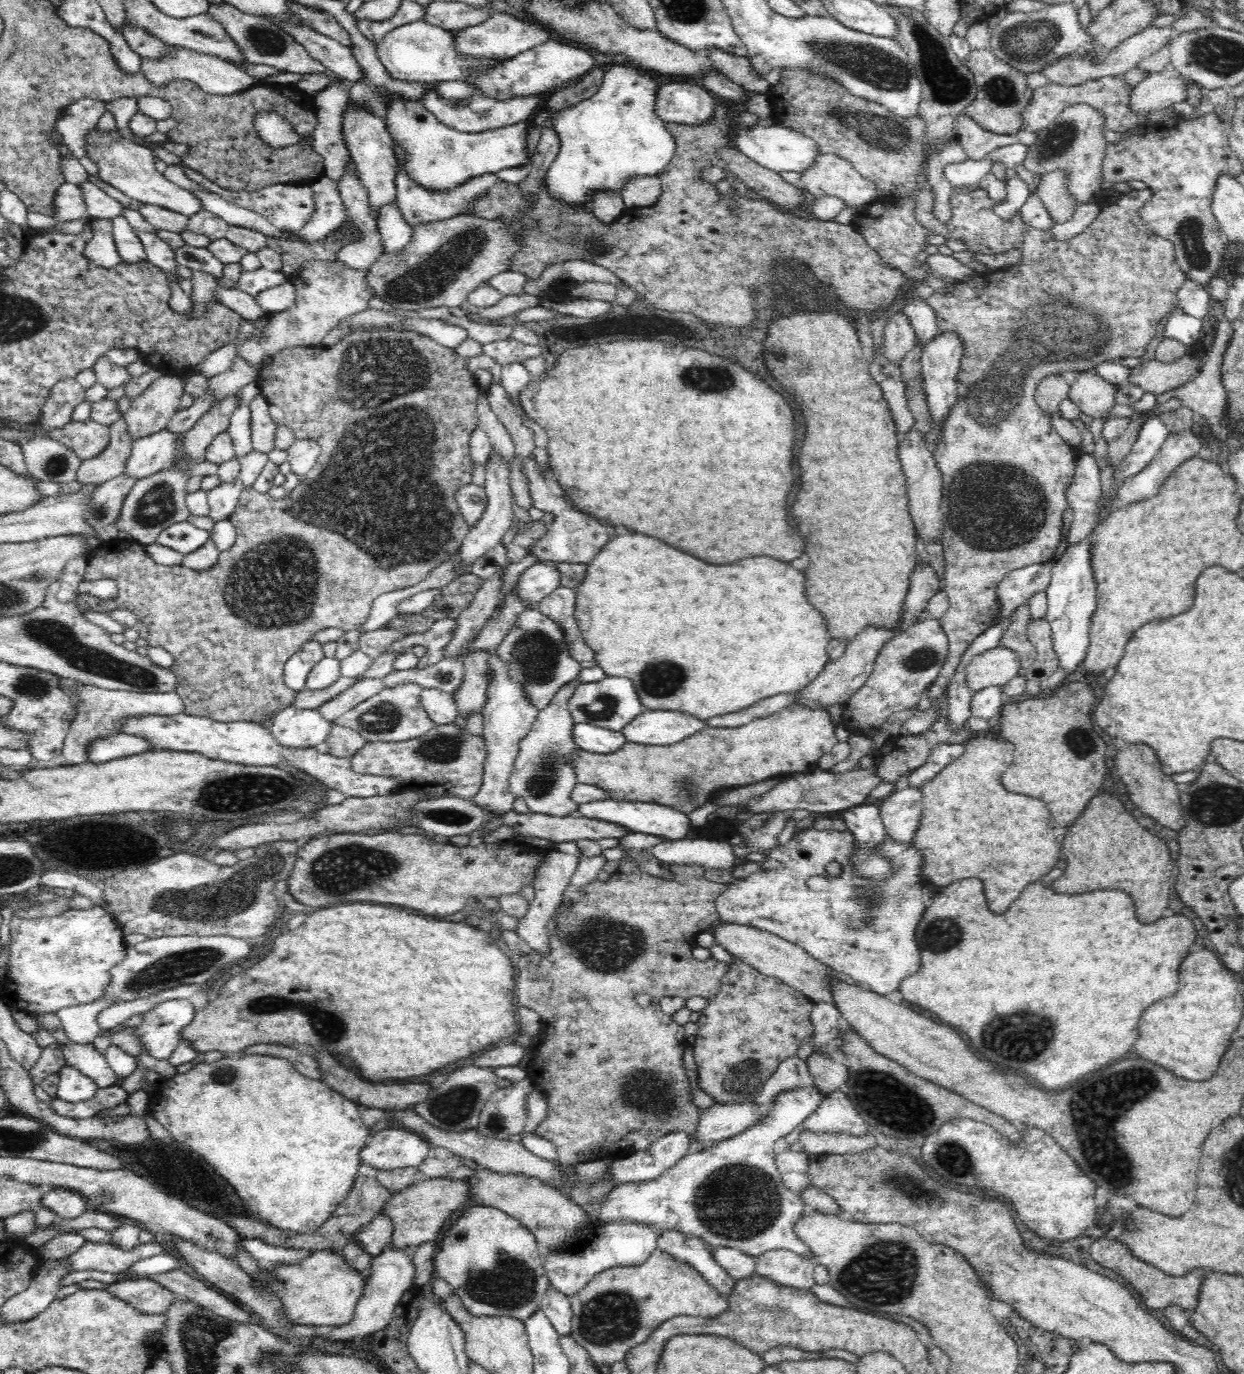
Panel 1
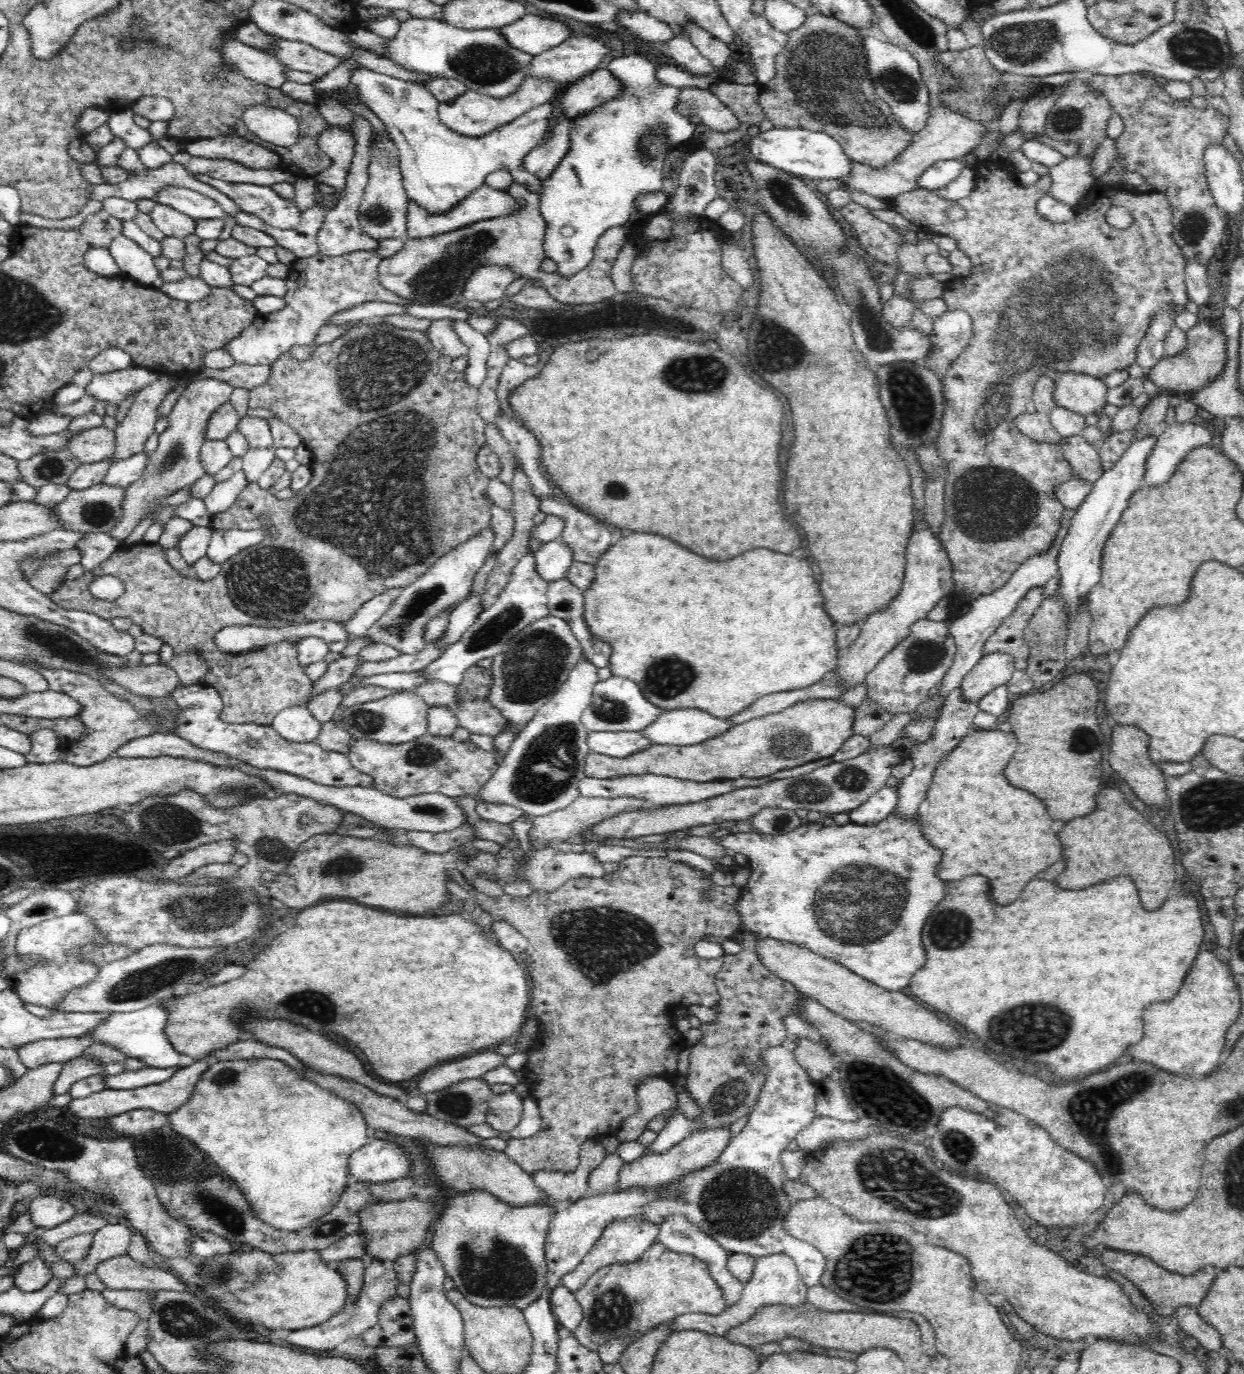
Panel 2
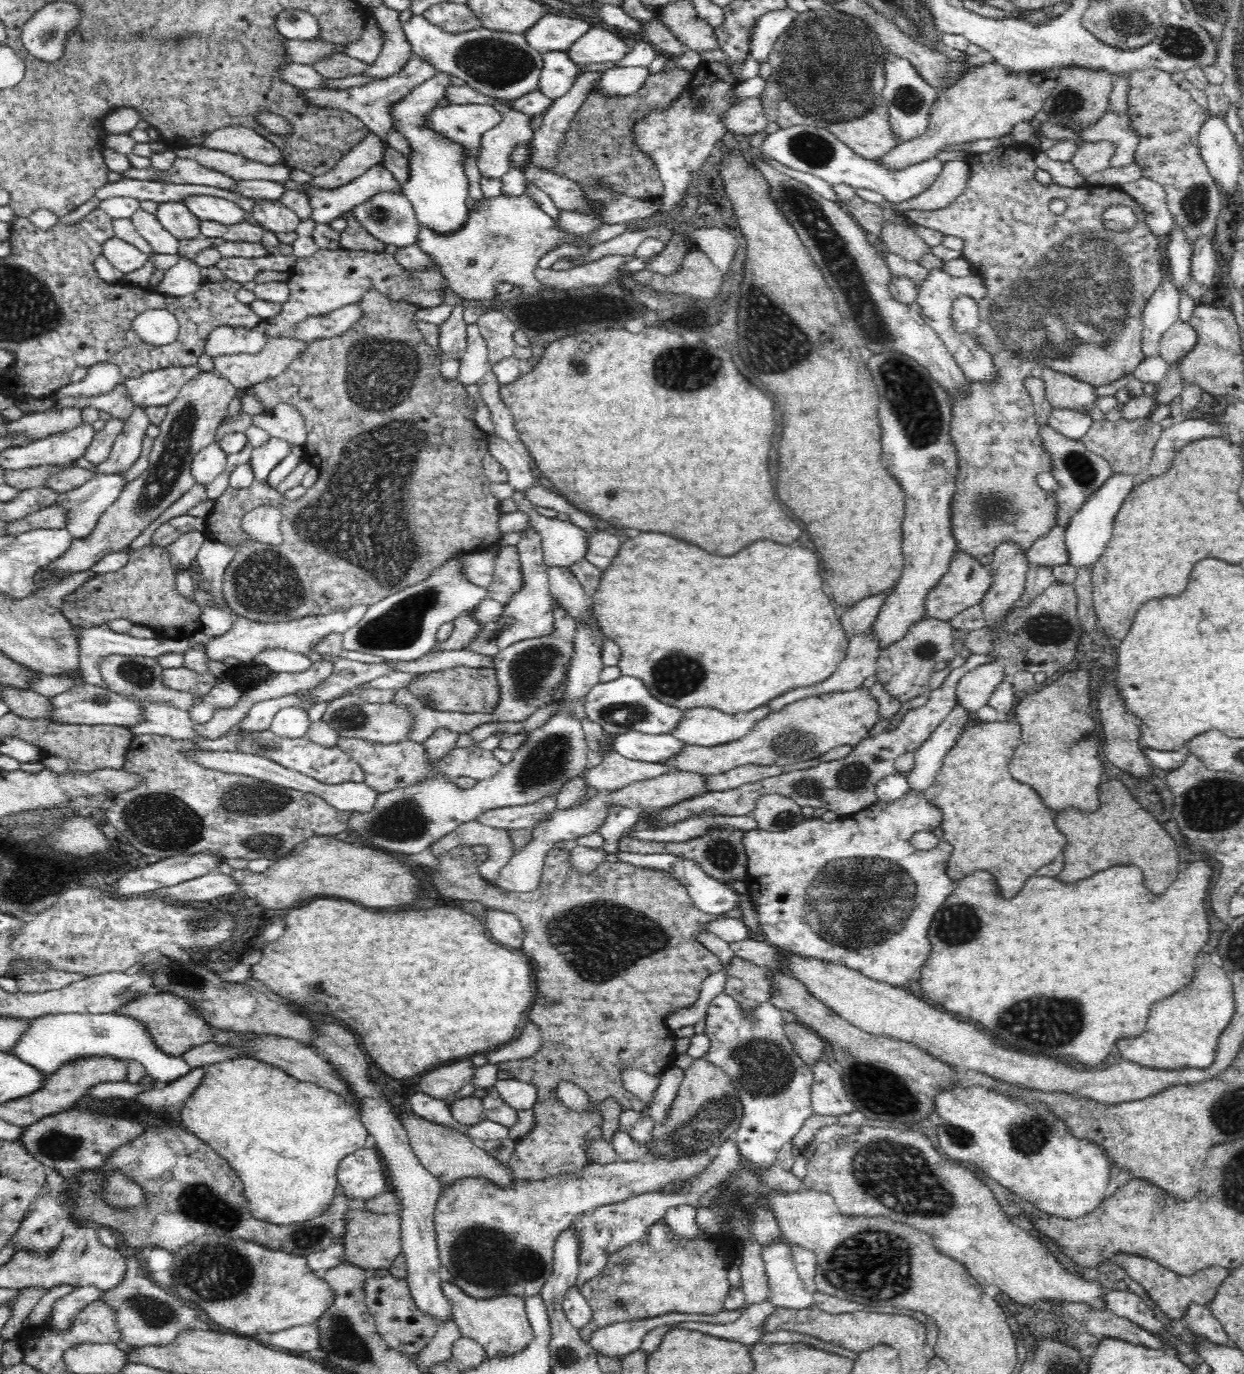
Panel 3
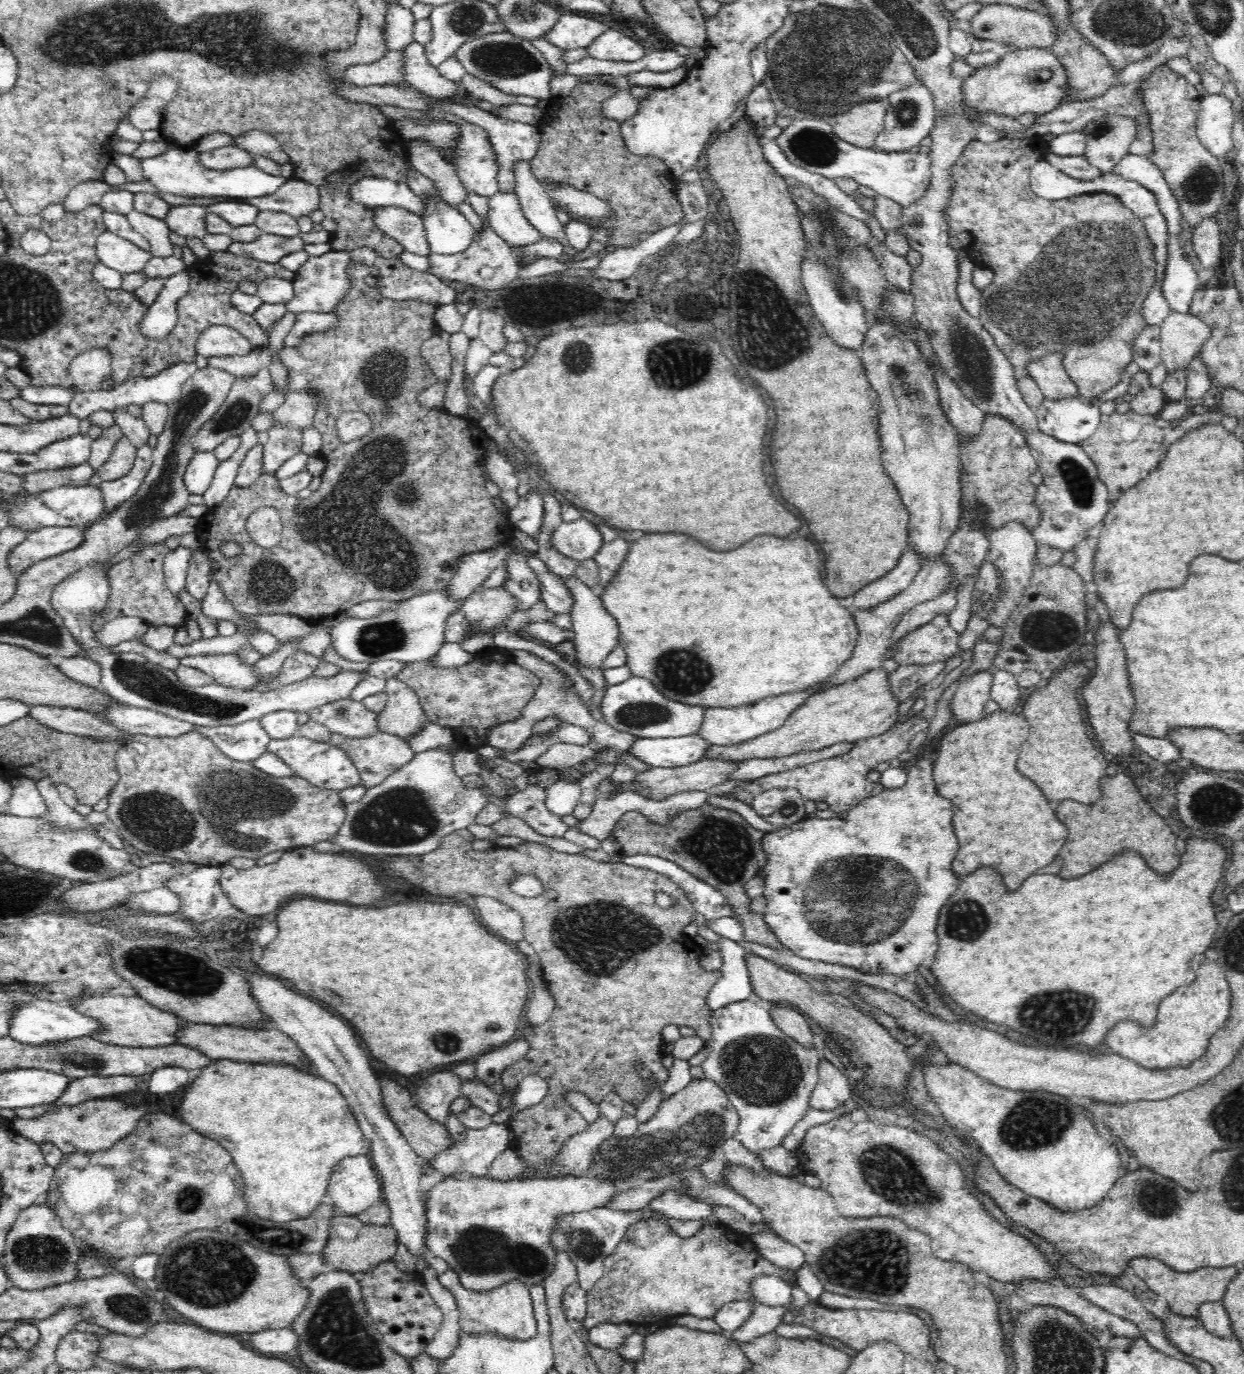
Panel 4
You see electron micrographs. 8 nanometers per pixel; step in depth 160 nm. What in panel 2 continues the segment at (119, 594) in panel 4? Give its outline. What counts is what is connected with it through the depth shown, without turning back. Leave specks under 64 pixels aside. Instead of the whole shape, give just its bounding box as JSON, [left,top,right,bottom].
[50,322,492,725]

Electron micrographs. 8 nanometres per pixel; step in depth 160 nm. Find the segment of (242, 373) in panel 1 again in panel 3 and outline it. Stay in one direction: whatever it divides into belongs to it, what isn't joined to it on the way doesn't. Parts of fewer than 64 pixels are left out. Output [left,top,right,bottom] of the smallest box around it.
[46,371,236,577]

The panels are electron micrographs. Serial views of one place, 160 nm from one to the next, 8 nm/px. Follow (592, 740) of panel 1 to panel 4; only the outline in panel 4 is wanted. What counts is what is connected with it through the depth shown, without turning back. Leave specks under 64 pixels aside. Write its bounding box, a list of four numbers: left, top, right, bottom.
[629,734,712,768]

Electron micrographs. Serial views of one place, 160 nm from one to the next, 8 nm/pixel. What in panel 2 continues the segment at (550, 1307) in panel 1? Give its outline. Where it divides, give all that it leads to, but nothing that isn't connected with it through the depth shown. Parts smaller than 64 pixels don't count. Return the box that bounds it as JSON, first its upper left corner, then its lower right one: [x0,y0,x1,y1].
[549,1286,583,1331]

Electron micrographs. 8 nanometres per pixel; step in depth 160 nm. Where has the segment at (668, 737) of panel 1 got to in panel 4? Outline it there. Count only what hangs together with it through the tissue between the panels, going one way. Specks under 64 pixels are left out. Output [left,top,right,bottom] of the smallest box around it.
[698,682,830,746]

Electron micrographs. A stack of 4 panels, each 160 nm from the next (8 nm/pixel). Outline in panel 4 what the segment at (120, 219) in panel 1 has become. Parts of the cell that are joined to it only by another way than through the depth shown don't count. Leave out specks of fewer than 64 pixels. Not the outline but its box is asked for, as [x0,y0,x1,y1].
[96,231,151,274]

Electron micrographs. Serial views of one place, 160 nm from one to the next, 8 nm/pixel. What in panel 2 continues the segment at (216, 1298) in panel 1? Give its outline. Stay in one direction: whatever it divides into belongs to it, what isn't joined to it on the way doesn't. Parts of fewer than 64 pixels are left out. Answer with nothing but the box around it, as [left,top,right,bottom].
[94,1255,186,1292]

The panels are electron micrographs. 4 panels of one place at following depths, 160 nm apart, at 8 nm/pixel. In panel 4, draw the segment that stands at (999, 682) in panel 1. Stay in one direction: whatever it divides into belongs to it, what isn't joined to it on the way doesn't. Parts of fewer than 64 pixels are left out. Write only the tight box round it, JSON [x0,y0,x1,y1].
[949,671,993,722]

